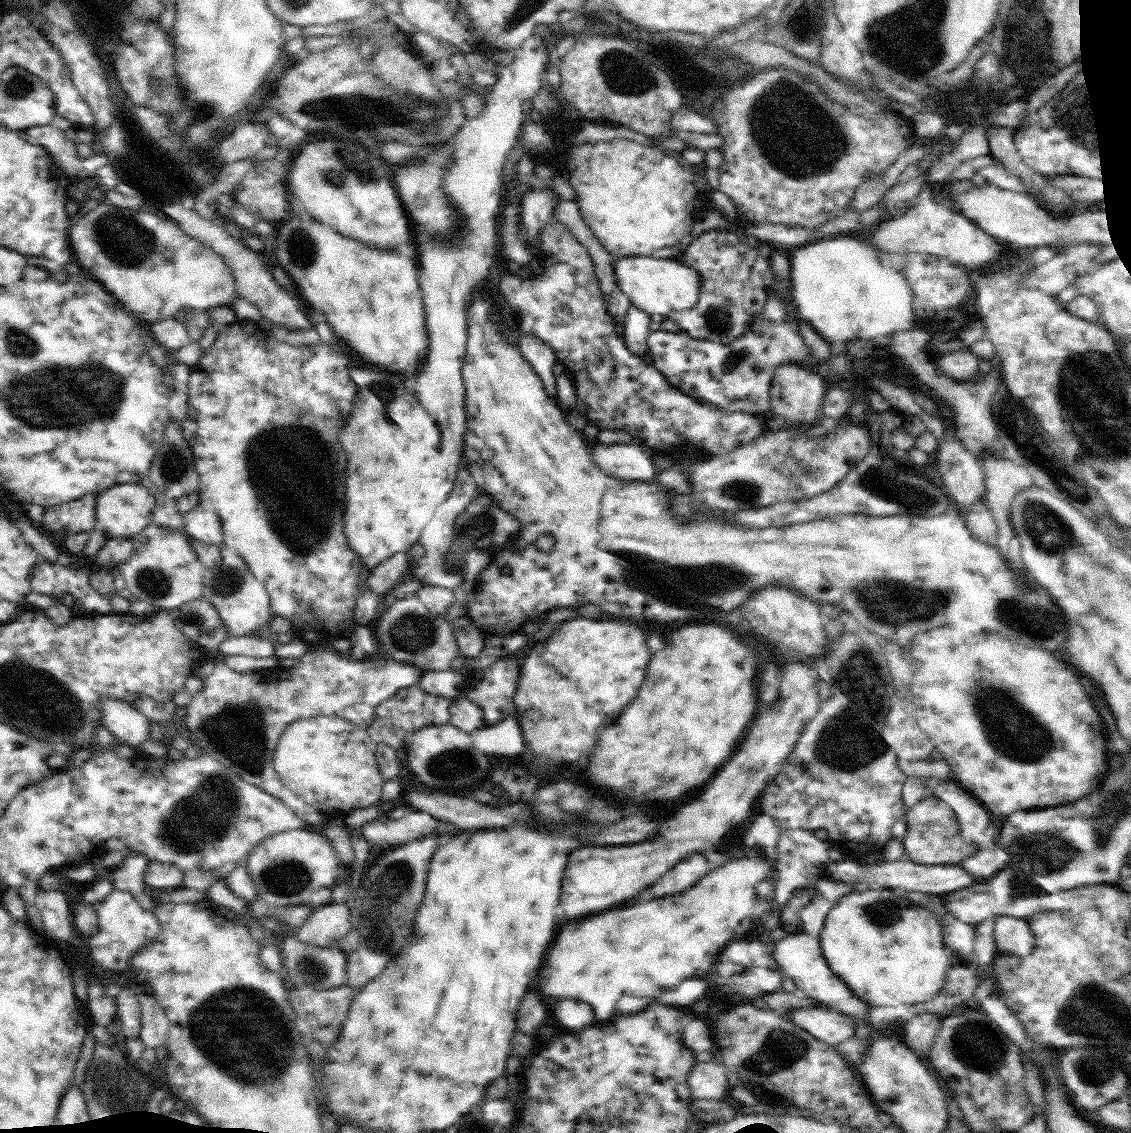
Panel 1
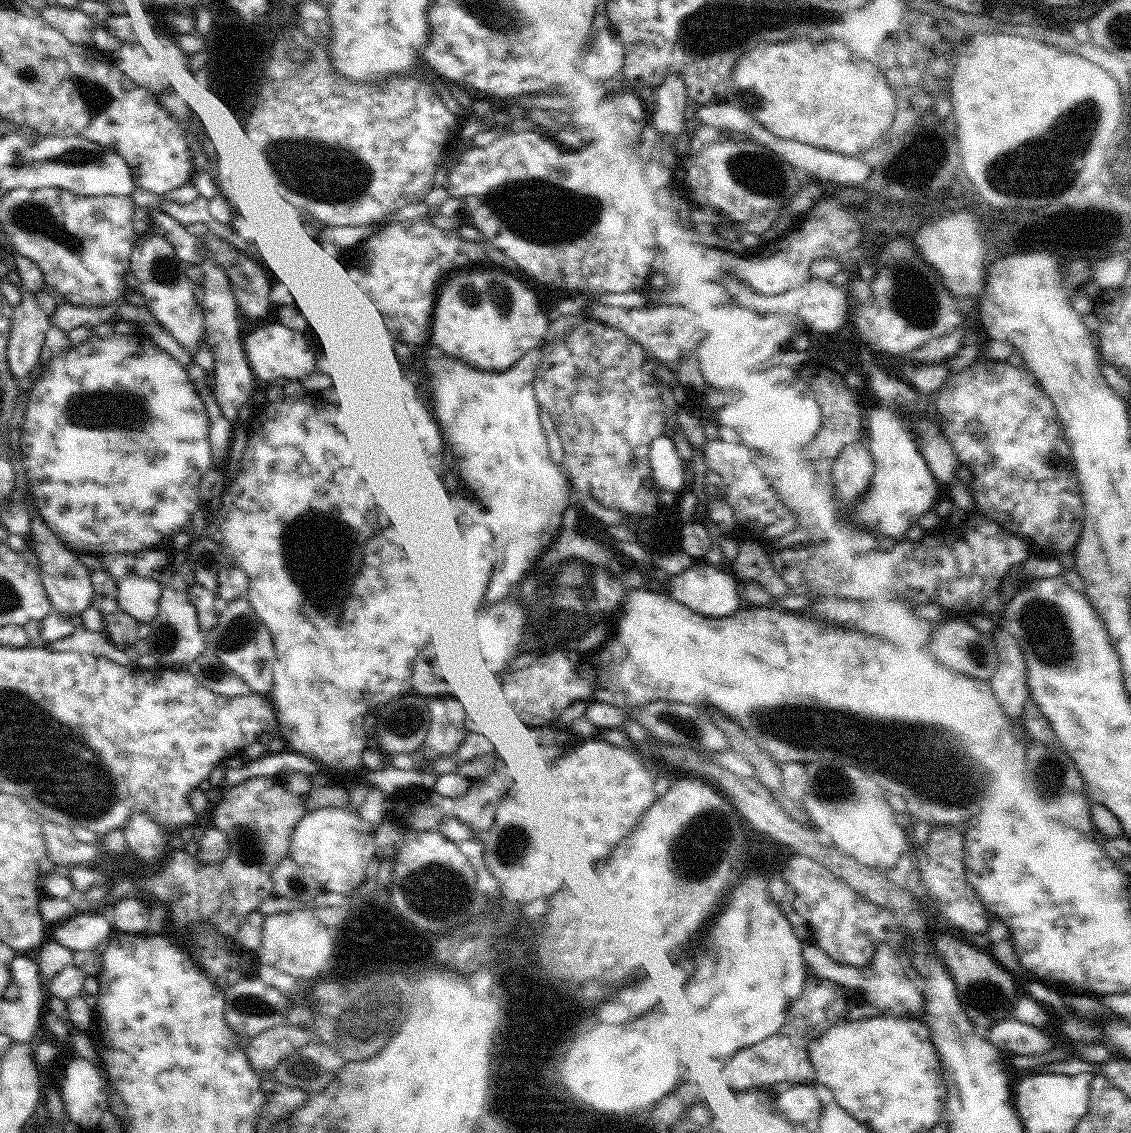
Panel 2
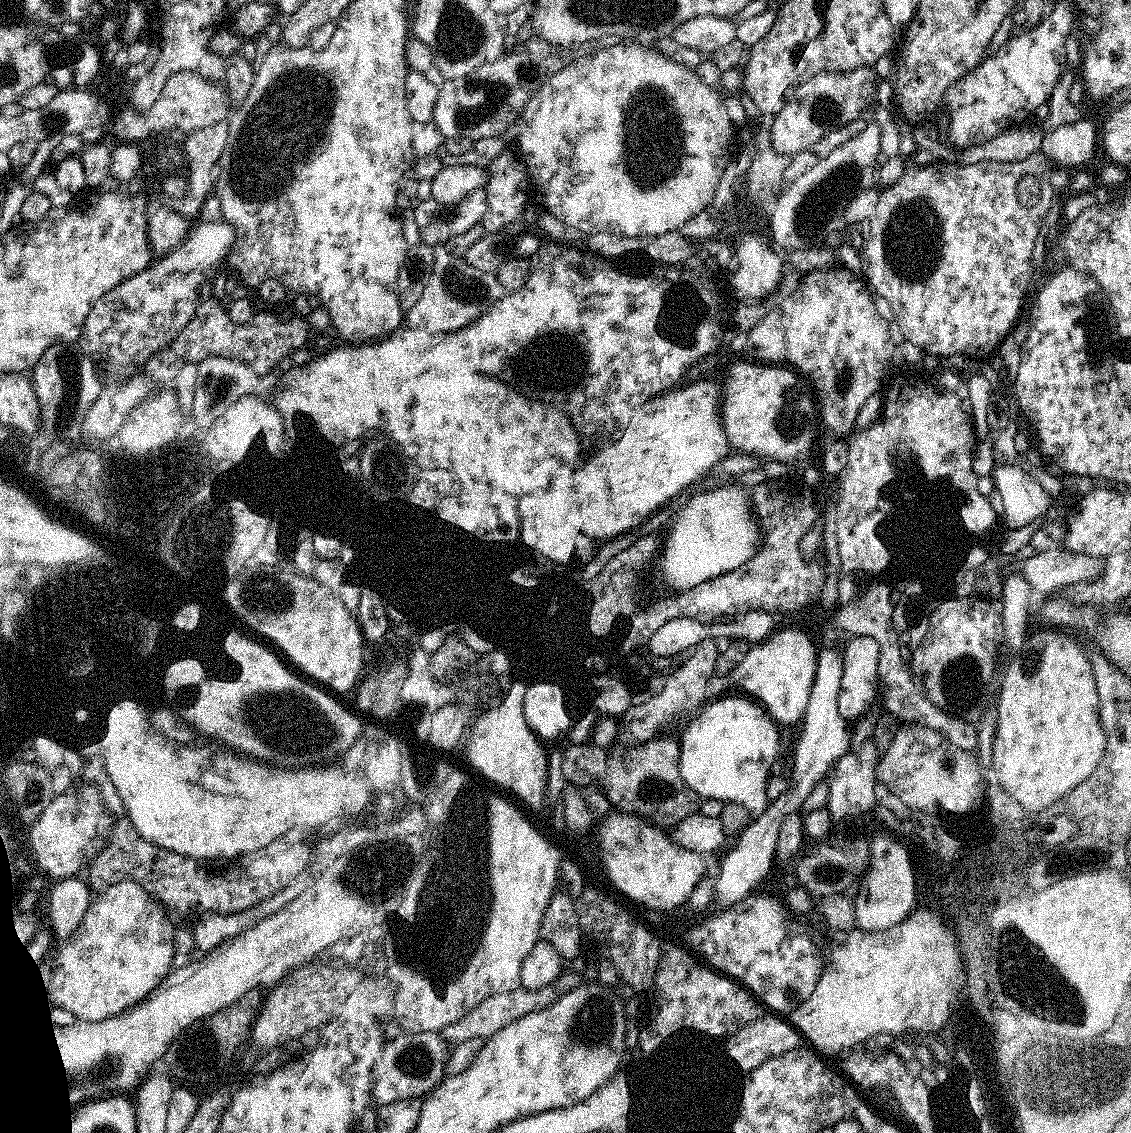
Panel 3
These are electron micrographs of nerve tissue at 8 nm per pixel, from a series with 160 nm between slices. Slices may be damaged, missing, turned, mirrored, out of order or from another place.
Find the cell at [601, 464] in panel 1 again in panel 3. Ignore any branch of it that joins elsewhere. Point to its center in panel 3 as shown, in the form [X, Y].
[552, 703]

